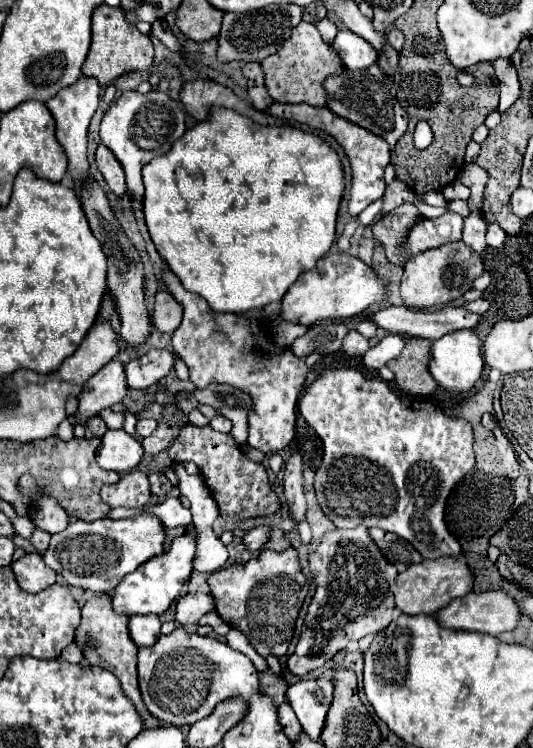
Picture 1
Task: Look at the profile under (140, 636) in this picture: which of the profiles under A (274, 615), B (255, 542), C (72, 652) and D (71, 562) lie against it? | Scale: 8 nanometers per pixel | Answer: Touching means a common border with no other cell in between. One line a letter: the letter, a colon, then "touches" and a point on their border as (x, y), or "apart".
A: apart
B: apart
C: apart
D: apart

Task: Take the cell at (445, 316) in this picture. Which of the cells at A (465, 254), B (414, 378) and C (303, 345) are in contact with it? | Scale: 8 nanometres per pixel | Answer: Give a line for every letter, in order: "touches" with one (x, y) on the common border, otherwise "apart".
A: touches (428, 308)
B: touches (420, 337)
C: apart

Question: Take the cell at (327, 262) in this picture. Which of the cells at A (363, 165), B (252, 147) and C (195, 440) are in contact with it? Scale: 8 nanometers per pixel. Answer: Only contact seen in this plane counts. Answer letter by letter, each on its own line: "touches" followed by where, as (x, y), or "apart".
A: apart
B: touches (304, 271)
C: apart

